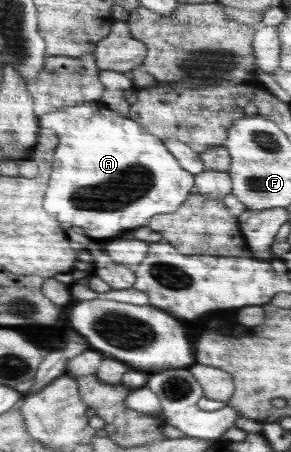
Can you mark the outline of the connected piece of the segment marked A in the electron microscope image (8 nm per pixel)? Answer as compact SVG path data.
M101 100L62 107L42 115L41 127L55 131L59 145L55 147L55 175L51 175L51 191L47 191L47 212L55 215L63 227L83 227L89 237L113 237L119 231L143 227L157 213L173 213L194 188L194 175L183 169L164 141L147 131L137 120L121 116L112 105Z

